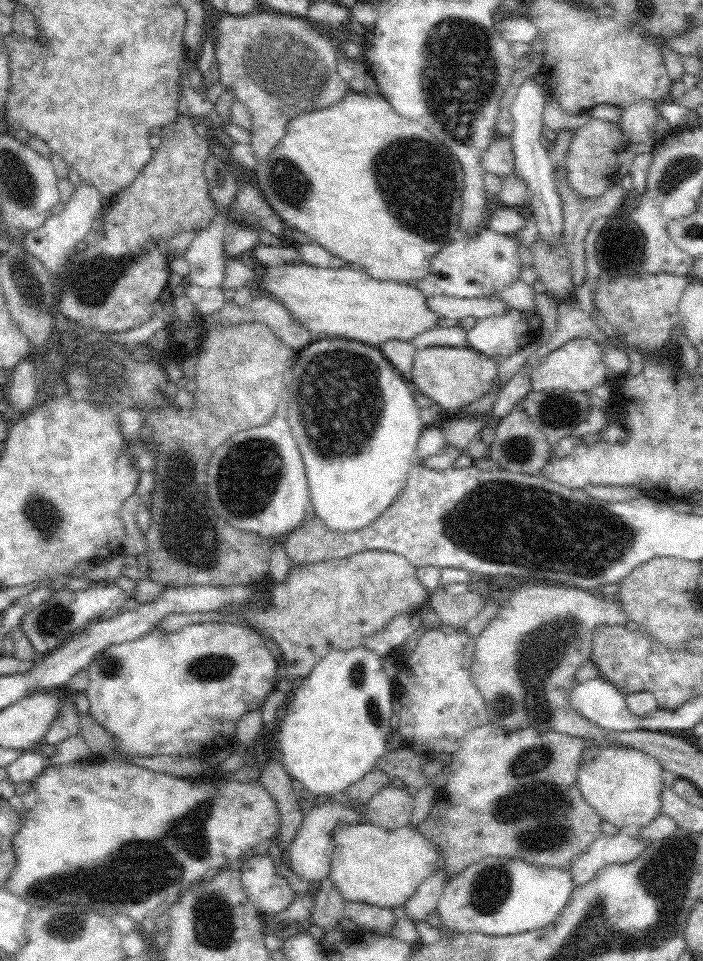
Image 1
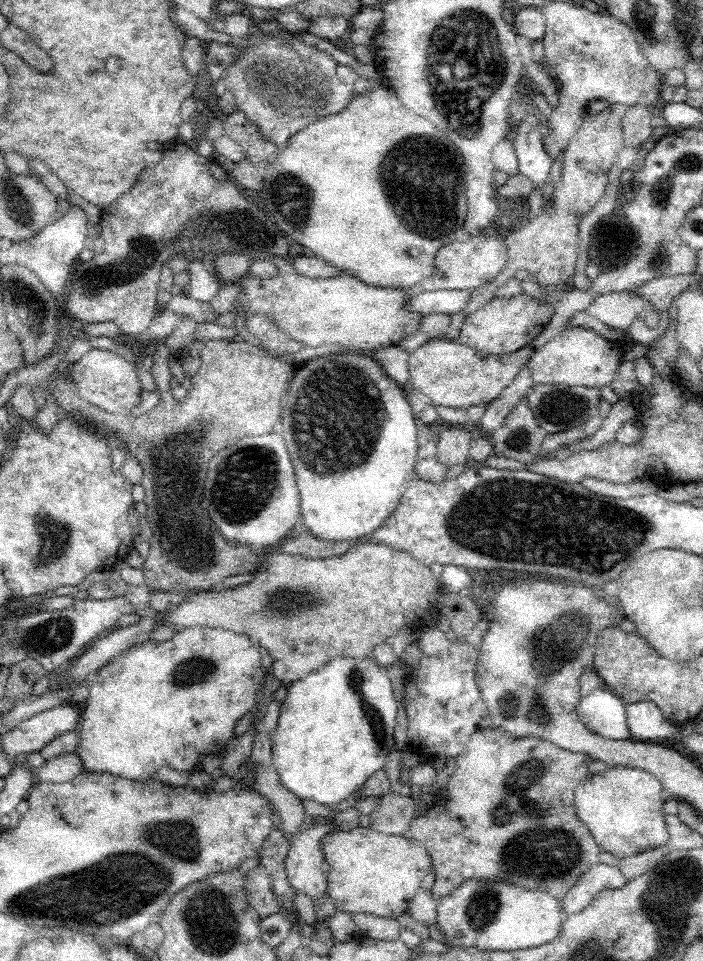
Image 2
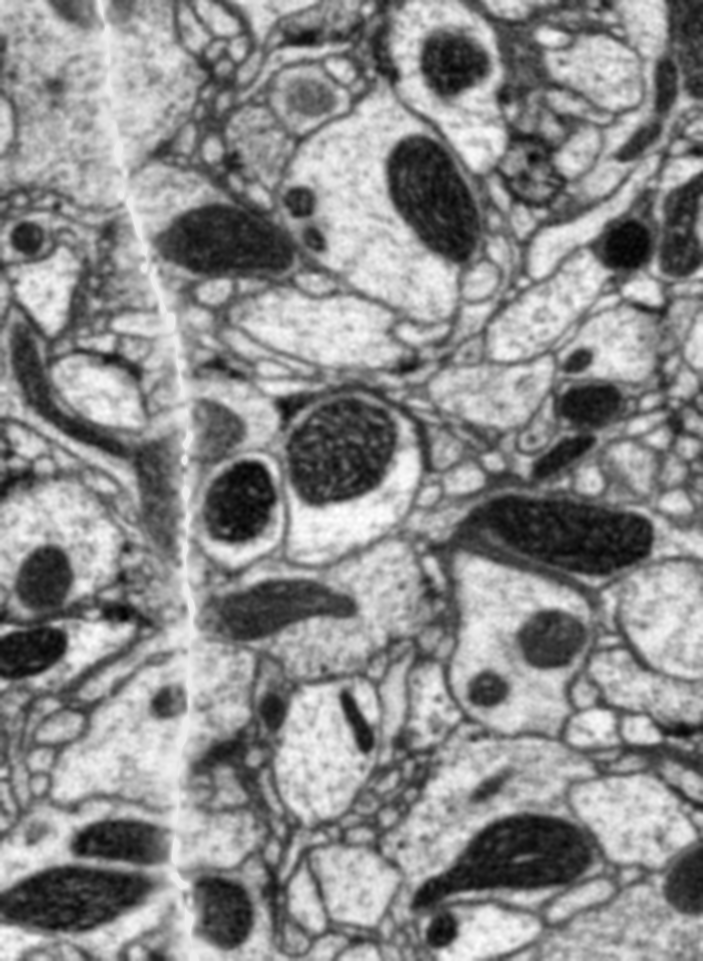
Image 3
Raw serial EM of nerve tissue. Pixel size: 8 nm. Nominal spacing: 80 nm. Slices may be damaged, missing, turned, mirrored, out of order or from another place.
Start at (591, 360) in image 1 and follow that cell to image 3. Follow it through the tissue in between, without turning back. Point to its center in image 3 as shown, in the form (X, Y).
(623, 342)

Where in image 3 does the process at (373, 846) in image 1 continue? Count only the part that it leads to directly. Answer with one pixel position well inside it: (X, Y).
(352, 884)

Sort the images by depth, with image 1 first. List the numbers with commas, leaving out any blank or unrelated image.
1, 2, 3

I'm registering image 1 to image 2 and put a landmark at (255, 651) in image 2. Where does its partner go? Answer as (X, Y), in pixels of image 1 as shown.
(265, 658)

